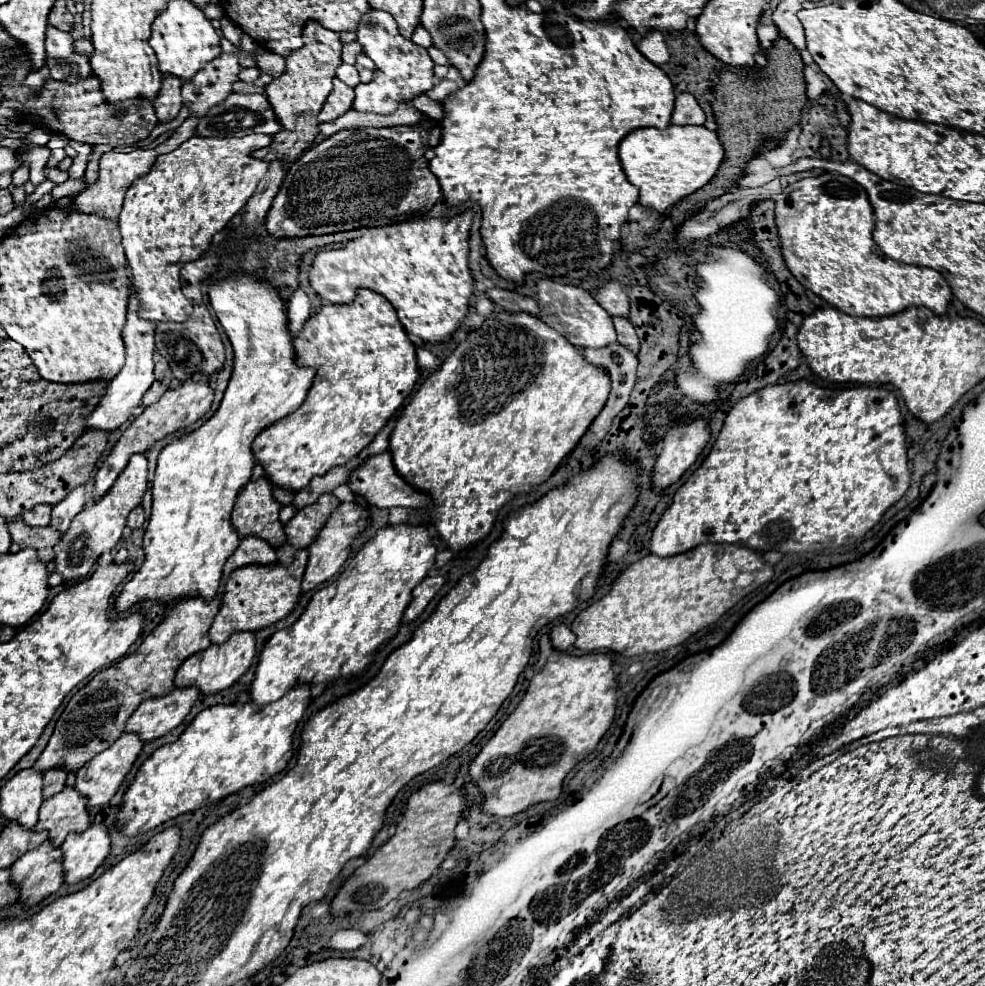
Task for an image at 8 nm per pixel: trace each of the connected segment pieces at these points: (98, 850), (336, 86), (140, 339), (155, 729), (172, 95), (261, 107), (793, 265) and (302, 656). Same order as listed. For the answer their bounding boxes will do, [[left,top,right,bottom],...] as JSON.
[[61,824,109,882],[317,78,355,122],[87,290,155,432],[125,686,199,742],[153,76,183,122],[197,94,281,136],[775,174,951,316],[251,524,437,704]]

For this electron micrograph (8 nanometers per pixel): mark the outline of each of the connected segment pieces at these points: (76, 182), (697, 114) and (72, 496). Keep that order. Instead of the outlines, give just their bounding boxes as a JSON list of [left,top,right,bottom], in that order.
[[51,178,85,202],[671,92,705,126],[51,486,85,534]]

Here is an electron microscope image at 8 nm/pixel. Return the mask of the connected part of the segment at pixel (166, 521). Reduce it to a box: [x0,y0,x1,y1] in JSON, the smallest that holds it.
[117,270,315,612]

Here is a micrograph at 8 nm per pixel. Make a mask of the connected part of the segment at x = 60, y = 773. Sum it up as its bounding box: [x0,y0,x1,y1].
[43,768,67,798]

